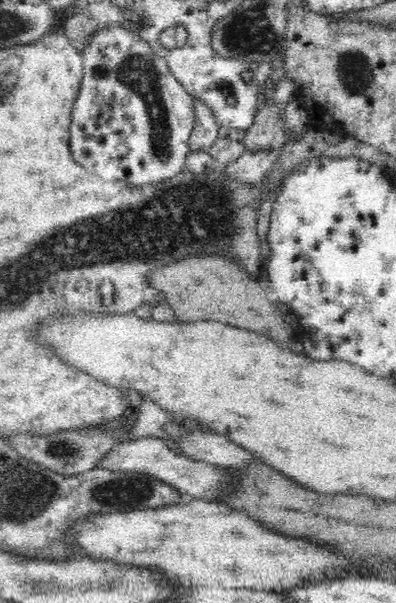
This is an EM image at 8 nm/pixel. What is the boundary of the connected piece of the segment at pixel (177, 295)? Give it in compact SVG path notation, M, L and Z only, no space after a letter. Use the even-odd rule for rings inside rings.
M208 256L208 258L196 258L190 264L178 264L178 268L166 268L166 272L154 272L154 284L168 294L168 302L174 306L174 312L180 320L184 322L196 322L196 320L210 320L210 322L220 322L233 327L246 329L260 334L273 337L280 344L287 345L298 354L304 354L302 340L294 334L294 328L280 315L280 310L273 300L268 306L268 298L264 300L264 295L269 293L268 286L262 281L254 282L250 276L246 276L242 270L238 270L236 262L228 262L218 256Z

